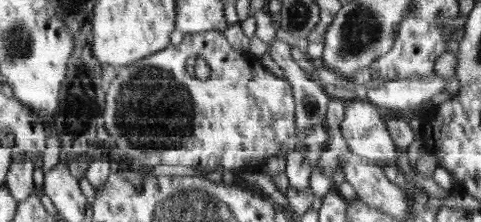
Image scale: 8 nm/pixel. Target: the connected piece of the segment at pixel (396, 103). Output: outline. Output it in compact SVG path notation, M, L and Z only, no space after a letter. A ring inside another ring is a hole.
M437 74L427 78L387 81L380 87L368 88L367 100L381 110L397 110L407 116L427 100L439 101L445 98L447 83L447 79Z

